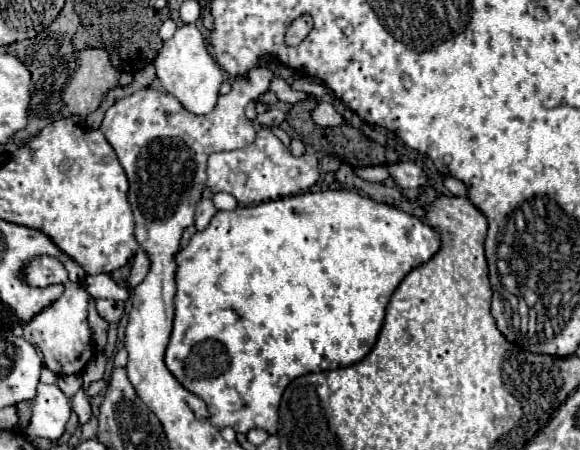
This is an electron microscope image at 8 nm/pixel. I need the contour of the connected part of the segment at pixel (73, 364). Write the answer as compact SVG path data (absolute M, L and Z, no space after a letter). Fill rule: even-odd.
M68 282L64 294L52 306L44 308L28 324L24 324L24 338L42 350L44 364L58 376L82 372L88 360L94 356L92 334L86 320L88 300L90 300L90 294L82 286Z

